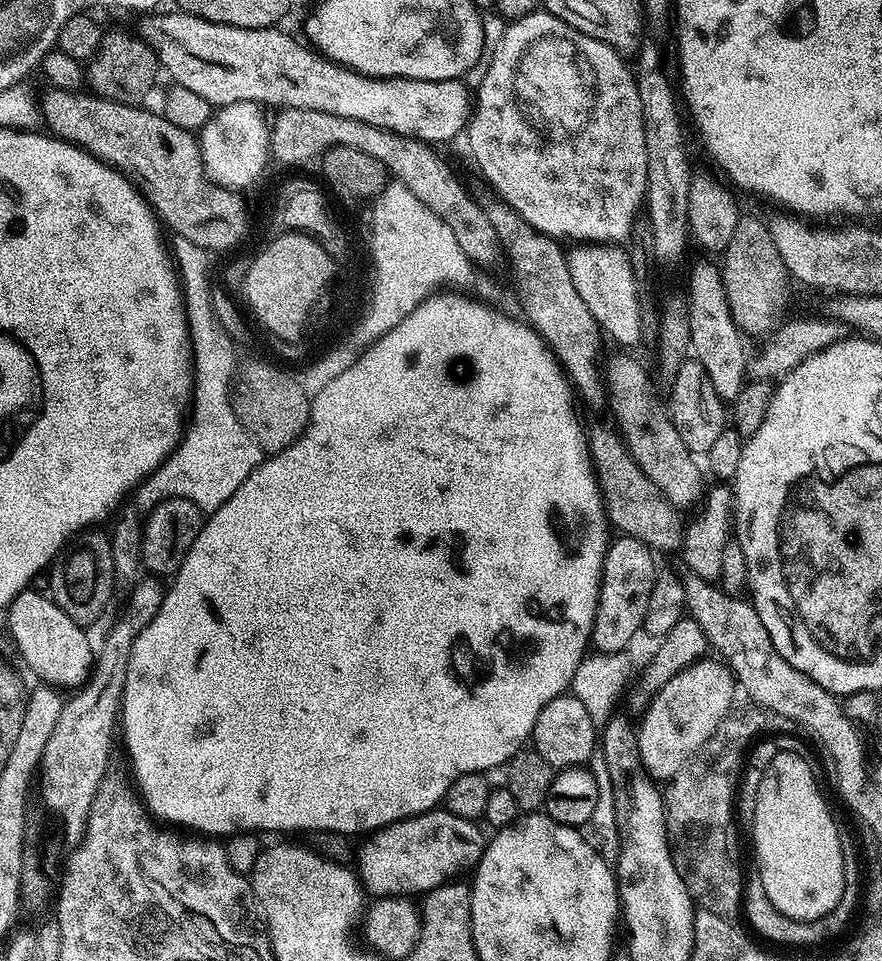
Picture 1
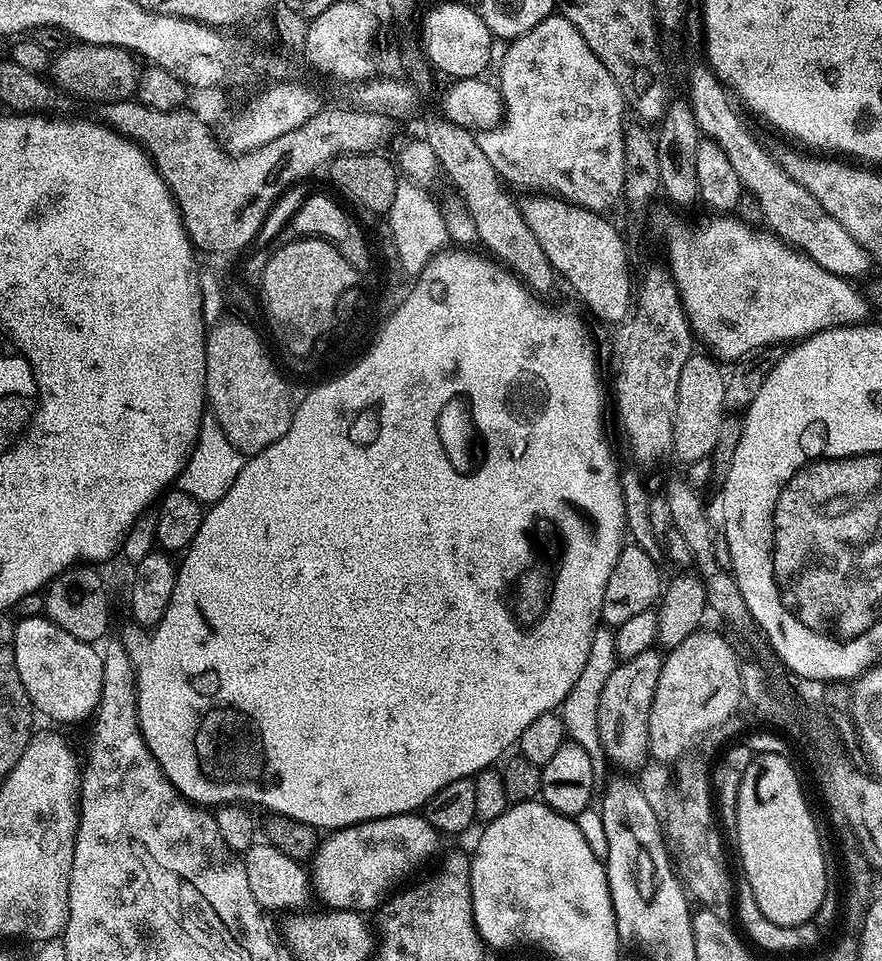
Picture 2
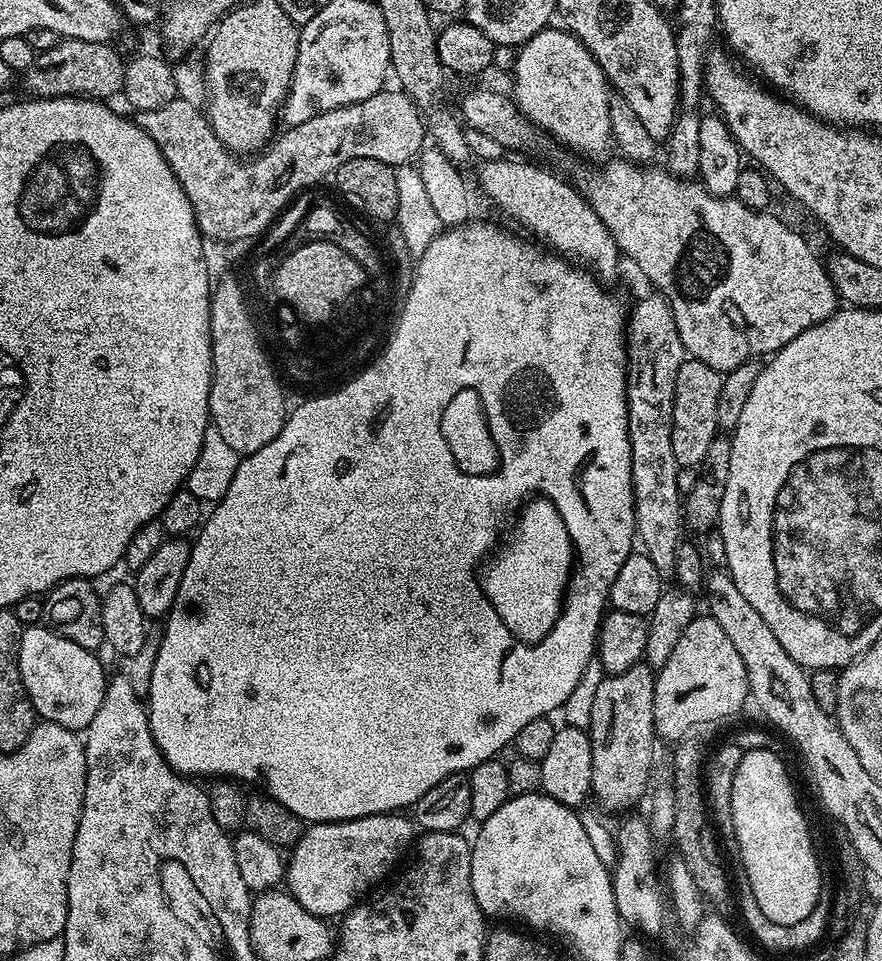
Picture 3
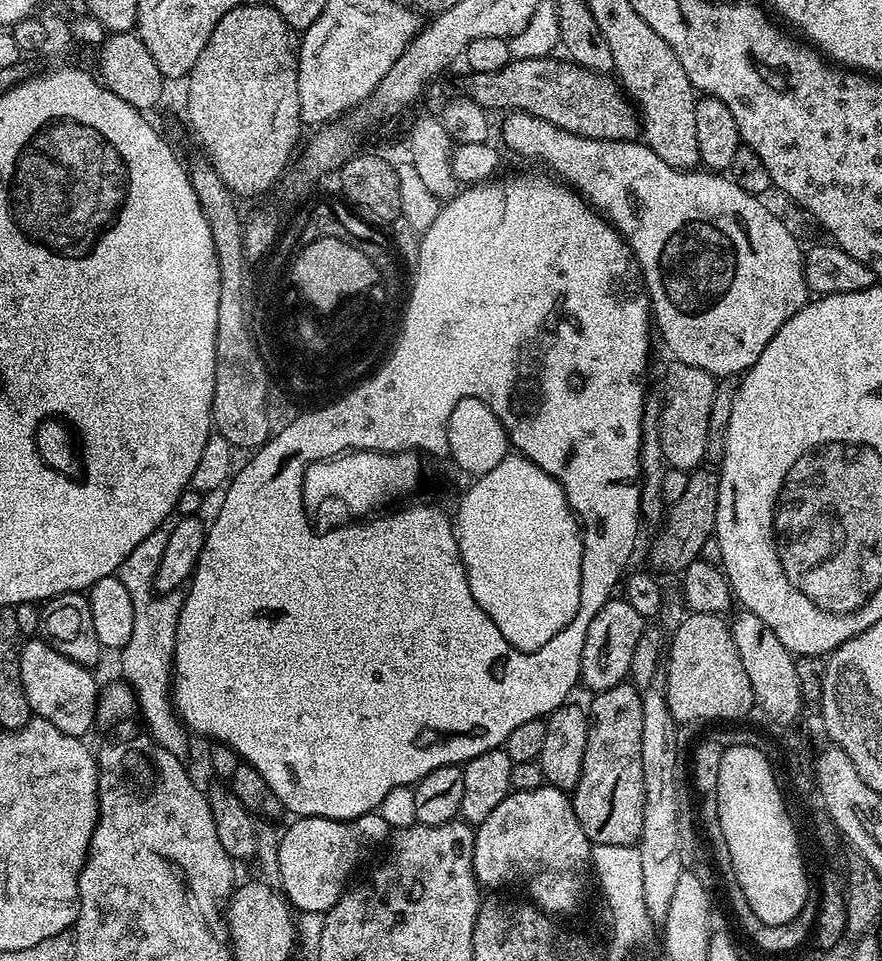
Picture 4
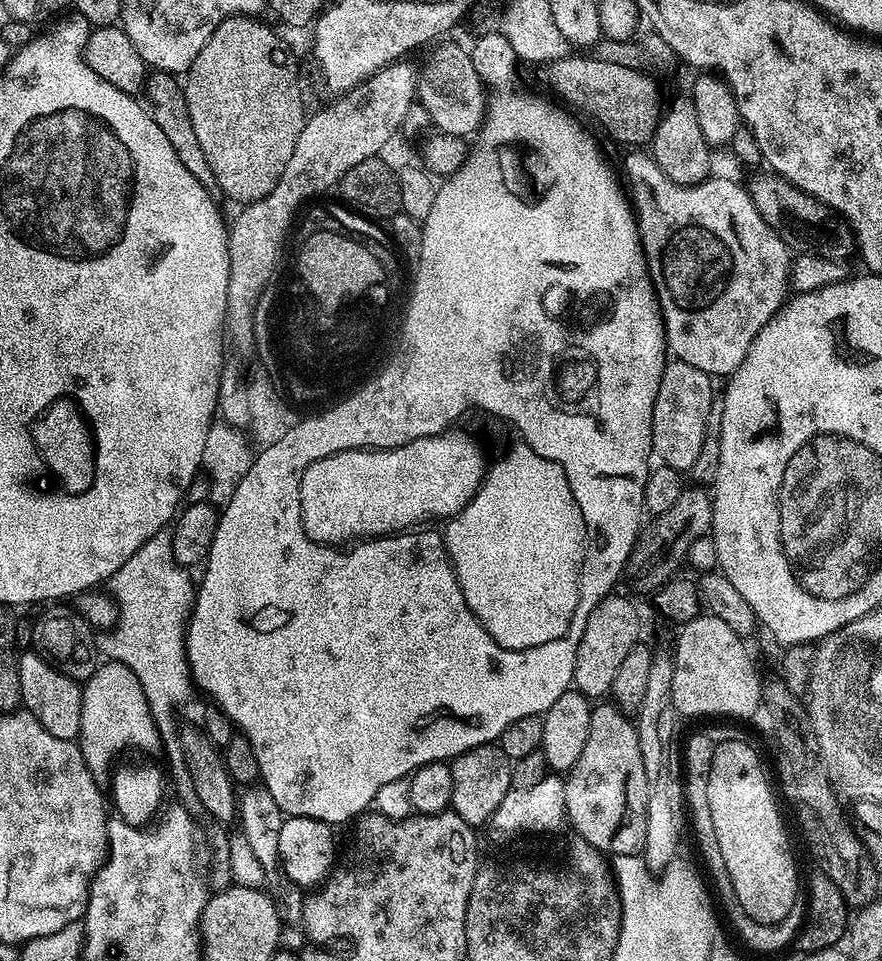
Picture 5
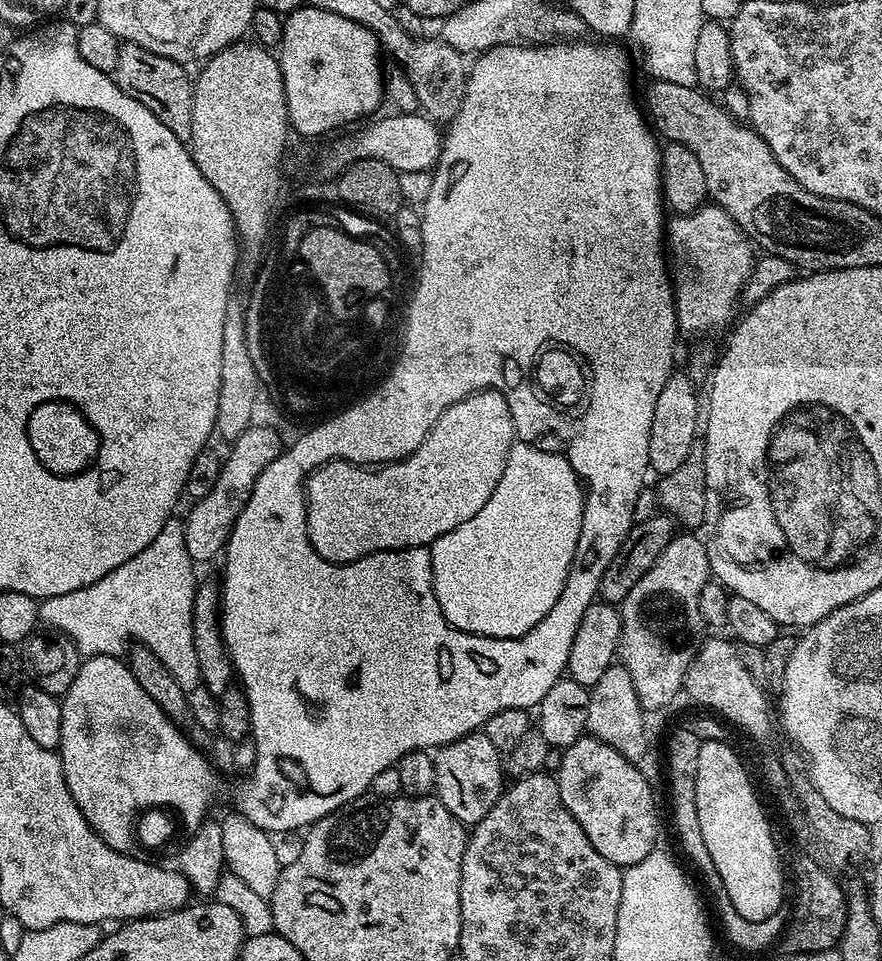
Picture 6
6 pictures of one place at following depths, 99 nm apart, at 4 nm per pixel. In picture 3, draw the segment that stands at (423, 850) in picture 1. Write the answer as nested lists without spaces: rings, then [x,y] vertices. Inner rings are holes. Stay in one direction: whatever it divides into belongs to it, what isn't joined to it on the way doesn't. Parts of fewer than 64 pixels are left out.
[[[381,814],[363,816],[353,820],[326,820],[309,823],[304,833],[301,834],[300,840],[290,848],[292,857],[289,855],[286,860],[287,891],[291,892],[293,898],[310,914],[321,918],[343,917],[373,891],[371,888],[403,858],[404,851],[407,848],[409,851],[413,847],[418,832],[413,821],[409,817],[408,821],[404,816],[407,815]]]

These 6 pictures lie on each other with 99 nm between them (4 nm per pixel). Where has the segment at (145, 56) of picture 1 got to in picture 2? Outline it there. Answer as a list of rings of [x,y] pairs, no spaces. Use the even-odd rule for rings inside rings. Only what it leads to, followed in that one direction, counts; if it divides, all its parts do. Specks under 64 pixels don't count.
[[[74,42],[71,47],[62,50],[55,57],[55,83],[72,96],[81,96],[84,100],[97,100],[97,105],[117,104],[120,100],[130,100],[137,95],[142,68],[136,63],[137,57],[124,48],[109,44]]]

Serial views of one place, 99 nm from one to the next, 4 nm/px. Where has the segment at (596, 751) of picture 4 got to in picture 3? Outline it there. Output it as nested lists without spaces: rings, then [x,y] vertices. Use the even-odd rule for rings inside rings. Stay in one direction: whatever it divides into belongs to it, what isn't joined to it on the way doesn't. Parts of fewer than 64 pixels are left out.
[[[641,662],[630,666],[630,670],[622,670],[622,674],[605,675],[595,691],[594,706],[591,707],[590,722],[586,729],[592,743],[591,795],[594,800],[596,796],[601,804],[599,807],[605,813],[624,814],[635,809],[648,786],[652,753],[658,748],[654,726],[655,681],[656,672]]]

